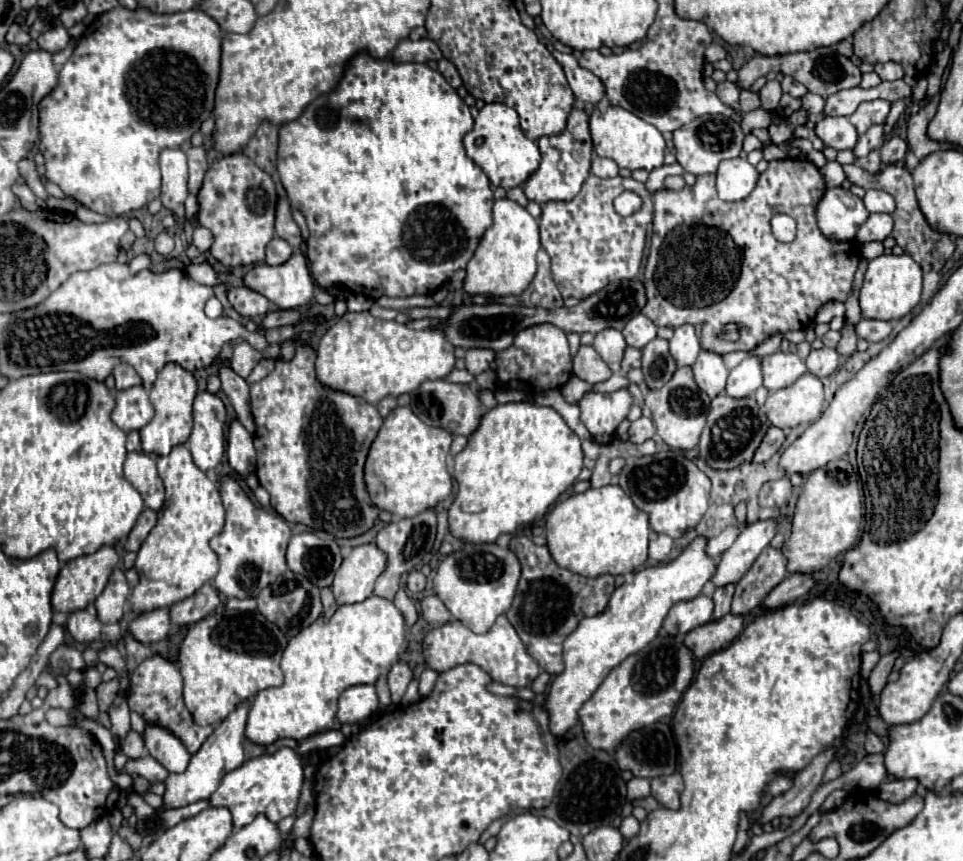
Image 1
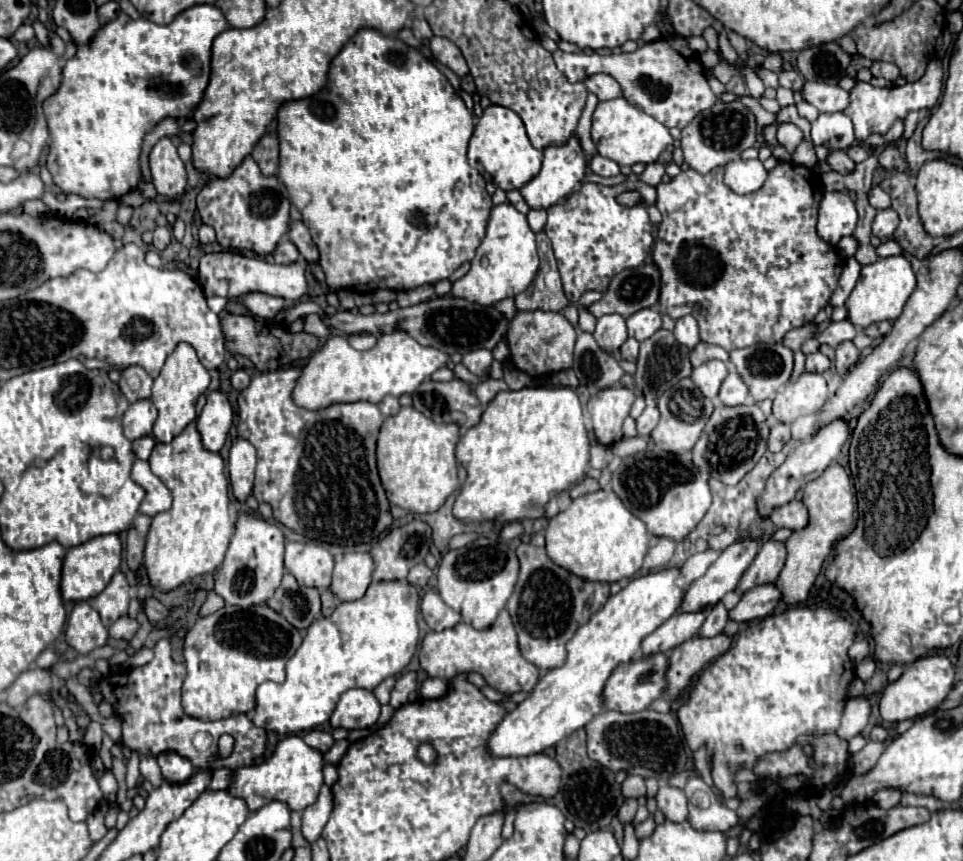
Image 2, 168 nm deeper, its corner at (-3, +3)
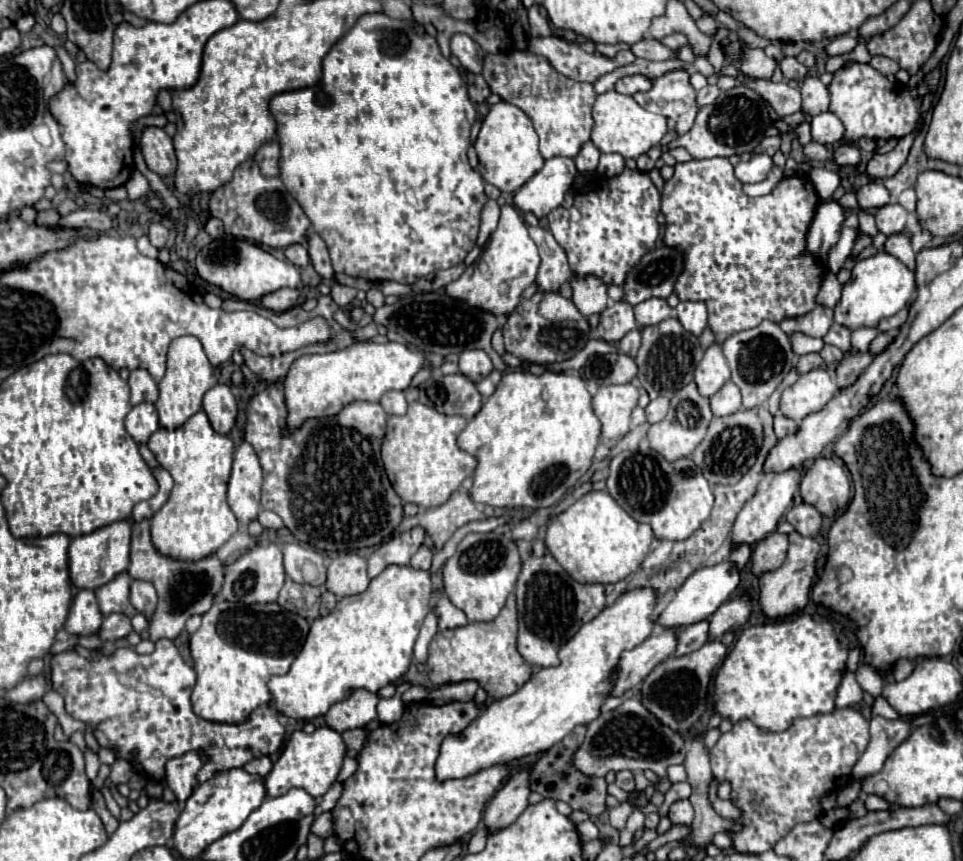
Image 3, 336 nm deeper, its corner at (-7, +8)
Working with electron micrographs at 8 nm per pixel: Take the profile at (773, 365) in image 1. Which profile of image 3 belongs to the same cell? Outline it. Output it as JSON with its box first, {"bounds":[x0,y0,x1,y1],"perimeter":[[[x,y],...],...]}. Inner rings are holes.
{"bounds":[722,321,794,409],"perimeter":[[[762,321],[754,329],[732,335],[730,339],[726,339],[726,343],[722,343],[722,351],[732,369],[732,381],[742,391],[742,403],[746,409],[756,409],[764,405],[766,399],[772,395],[772,391],[780,385],[784,375],[794,365],[794,351],[790,337],[780,329],[780,325],[770,321]]]}

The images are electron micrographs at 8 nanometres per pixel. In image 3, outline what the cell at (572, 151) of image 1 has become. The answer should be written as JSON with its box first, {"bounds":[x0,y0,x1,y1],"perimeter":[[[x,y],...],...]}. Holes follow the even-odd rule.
{"bounds":[514,157,578,217],"perimeter":[[[552,157],[544,167],[528,179],[514,195],[514,205],[522,211],[532,211],[536,217],[548,215],[560,207],[564,193],[572,187],[578,169],[570,157]]]}

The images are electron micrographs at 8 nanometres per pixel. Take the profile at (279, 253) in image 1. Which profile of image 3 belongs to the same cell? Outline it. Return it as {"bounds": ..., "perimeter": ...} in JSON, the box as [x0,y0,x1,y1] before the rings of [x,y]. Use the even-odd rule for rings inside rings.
{"bounds":[284,243,310,267],"perimeter":[[[296,243],[296,245],[290,245],[284,249],[284,255],[288,261],[292,261],[296,267],[306,267],[310,263],[310,257],[308,257],[308,251],[304,245]]]}

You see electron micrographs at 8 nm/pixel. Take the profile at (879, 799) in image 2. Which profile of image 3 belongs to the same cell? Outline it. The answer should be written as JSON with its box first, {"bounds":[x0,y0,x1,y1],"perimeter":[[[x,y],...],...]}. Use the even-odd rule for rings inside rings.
{"bounds":[866,795,890,811],"perimeter":[[[868,795],[866,797],[866,809],[868,811],[880,811],[880,809],[890,809],[890,803],[880,797],[880,795]]]}

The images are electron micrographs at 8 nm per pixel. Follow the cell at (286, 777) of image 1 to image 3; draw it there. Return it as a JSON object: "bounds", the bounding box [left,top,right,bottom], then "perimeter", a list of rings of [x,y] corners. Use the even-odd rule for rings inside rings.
{"bounds":[264,727,346,797],"perimeter":[[[320,727],[314,733],[304,733],[304,731],[294,731],[288,739],[288,745],[284,747],[280,759],[274,763],[272,771],[264,777],[264,787],[268,797],[280,797],[292,787],[300,787],[312,797],[320,797],[328,791],[328,787],[336,781],[336,775],[342,767],[342,759],[346,753],[346,745],[340,737],[330,727]]]}

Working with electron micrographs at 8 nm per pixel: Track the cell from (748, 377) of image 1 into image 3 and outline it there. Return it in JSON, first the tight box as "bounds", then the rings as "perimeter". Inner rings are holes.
{"bounds":[710,381,742,415],"perimeter":[[[728,381],[718,393],[710,397],[710,405],[714,415],[732,415],[734,411],[742,409],[742,393],[732,381]]]}

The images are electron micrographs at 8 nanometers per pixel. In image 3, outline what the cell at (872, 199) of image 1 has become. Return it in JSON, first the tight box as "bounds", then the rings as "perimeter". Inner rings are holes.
{"bounds":[856,181,890,209],"perimeter":[[[870,181],[856,191],[858,203],[862,209],[878,209],[890,203],[890,191],[880,181]]]}

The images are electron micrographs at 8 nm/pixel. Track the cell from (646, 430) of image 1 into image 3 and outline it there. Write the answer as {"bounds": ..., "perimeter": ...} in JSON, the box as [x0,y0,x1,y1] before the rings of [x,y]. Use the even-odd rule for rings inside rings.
{"bounds":[646,397,670,423],"perimeter":[[[658,397],[654,401],[650,401],[650,405],[646,407],[646,415],[648,415],[648,423],[658,423],[666,417],[666,411],[670,407],[670,401],[666,397]]]}

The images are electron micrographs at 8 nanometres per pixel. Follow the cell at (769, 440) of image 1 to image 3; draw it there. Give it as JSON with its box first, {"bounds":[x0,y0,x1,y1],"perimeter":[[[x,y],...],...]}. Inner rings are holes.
{"bounds":[774,413,798,439],"perimeter":[[[780,413],[774,417],[774,431],[776,431],[778,439],[784,439],[786,435],[792,435],[796,429],[798,429],[796,421],[792,421],[792,419],[788,419],[788,417],[780,415]]]}

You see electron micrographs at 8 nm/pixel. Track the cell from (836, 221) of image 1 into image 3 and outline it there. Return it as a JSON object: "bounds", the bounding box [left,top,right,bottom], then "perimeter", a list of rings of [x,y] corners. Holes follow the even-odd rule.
{"bounds":[808,199,846,259],"perimeter":[[[830,199],[830,201],[824,201],[818,205],[814,223],[810,225],[810,231],[808,231],[810,251],[814,251],[814,255],[818,255],[818,259],[826,259],[828,251],[838,241],[844,219],[846,219],[846,209],[838,201]]]}

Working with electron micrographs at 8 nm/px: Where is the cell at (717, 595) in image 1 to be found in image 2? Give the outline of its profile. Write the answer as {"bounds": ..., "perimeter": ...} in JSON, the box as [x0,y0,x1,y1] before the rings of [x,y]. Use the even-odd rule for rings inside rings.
{"bounds":[698,602,728,636],"perimeter":[[[720,602],[714,608],[706,610],[706,620],[704,620],[702,628],[698,630],[698,636],[718,636],[718,632],[724,630],[726,622],[728,622],[728,610]]]}

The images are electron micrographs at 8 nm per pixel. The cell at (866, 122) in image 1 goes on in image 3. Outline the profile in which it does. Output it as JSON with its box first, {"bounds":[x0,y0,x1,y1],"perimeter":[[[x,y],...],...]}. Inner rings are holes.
{"bounds":[830,63,940,143],"perimeter":[[[852,63],[840,71],[834,73],[834,81],[830,83],[830,111],[834,111],[844,127],[846,135],[844,139],[848,143],[856,143],[860,137],[872,137],[872,139],[900,139],[908,133],[912,133],[916,121],[918,121],[918,109],[920,99],[928,93],[936,93],[940,83],[940,69],[932,69],[924,75],[924,79],[916,85],[902,85],[888,81],[882,73],[872,69],[870,65]]]}

